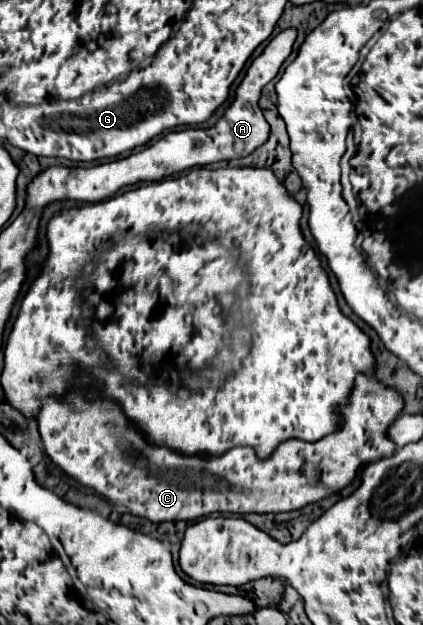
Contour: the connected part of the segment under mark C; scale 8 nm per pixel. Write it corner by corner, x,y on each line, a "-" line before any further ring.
359,375
355,379
355,389
351,393
351,403
343,407
343,427
333,435
323,437
321,441
307,443
299,439
289,439
281,443
269,459
259,459
251,447
233,447
225,455
215,459
199,459
189,455
179,455
175,451
167,451
161,447
153,447
145,443
143,435
135,425
127,423
125,415
111,401
99,399
89,403
85,399
85,391
73,389
65,401
47,399
39,413
39,433
43,439
45,455
51,459
55,467
59,467
67,477
75,479
83,487
93,489
97,495
103,495
109,503
123,505
131,515
145,517
153,523
163,521
179,521
179,519
199,519
209,513
283,513
303,509
309,503
315,503
327,495
337,493
347,487
357,469
383,459
395,453
395,443
387,439
387,427
399,417
403,409
403,397
395,391
379,383
375,377

